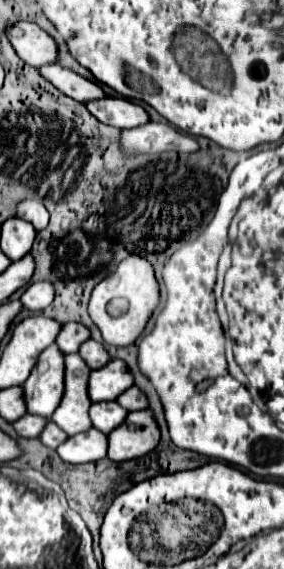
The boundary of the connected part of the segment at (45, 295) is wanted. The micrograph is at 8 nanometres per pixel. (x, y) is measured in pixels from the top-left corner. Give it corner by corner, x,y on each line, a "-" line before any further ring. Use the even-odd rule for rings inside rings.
33,283
23,295
21,295
21,303
25,309
33,311
33,313
39,313
41,309
49,307
49,299
53,299
55,291
53,291
53,285
51,283

